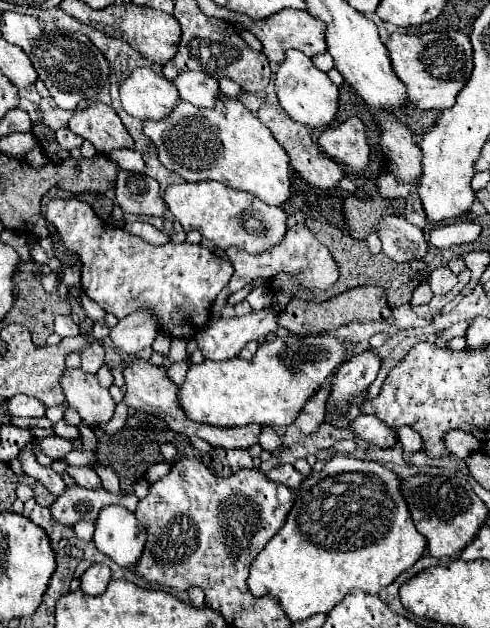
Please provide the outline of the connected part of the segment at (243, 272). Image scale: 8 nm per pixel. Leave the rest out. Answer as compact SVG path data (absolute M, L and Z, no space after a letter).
M305 223L293 225L285 233L285 237L281 239L279 245L275 245L275 247L271 247L267 251L261 251L257 255L247 253L245 249L239 249L239 247L229 247L225 253L229 255L229 261L235 267L235 273L233 273L231 281L229 281L229 291L235 293L235 291L243 289L243 285L251 283L257 277L269 279L269 277L273 277L277 273L289 273L289 275L293 275L297 279L297 285L301 289L307 289L307 291L311 291L315 295L321 295L323 291L331 289L340 277L339 263L334 257L333 260L324 259L326 253L324 247L327 248L323 243L319 243L315 239L315 235L305 227Z

